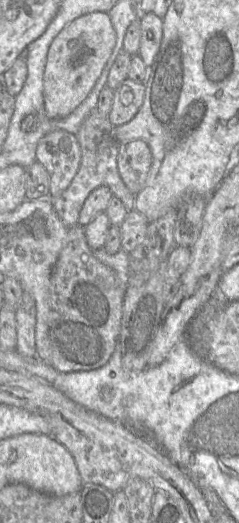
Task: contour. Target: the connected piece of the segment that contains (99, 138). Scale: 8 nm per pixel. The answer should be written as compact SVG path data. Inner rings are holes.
M97 109L93 110L82 123L75 137L81 149L81 162L69 187L59 196L50 201L67 228L78 226L80 211L89 194L100 186L108 187L113 196L119 198L128 212L134 210L135 195L133 195L122 181L118 167L117 155L120 144L113 137L114 126L108 116L102 115Z

